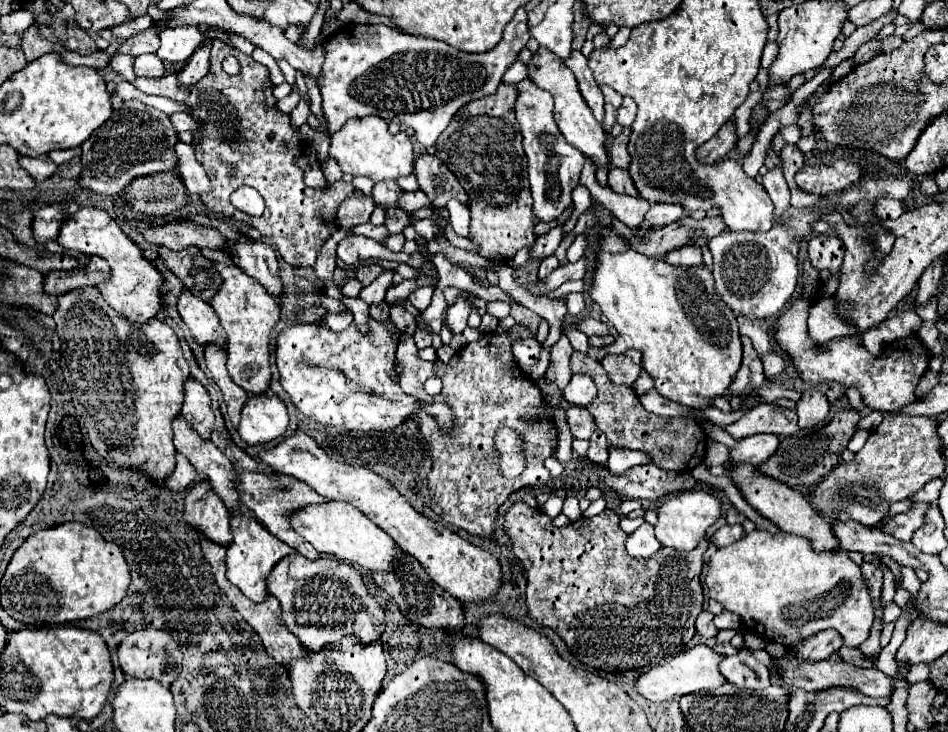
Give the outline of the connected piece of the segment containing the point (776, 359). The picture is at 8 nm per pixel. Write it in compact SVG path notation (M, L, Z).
M764 354L762 362L764 362L764 374L766 376L782 374L786 370L786 358L780 354Z

